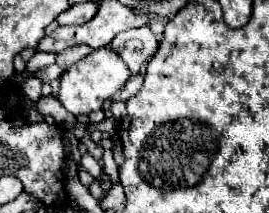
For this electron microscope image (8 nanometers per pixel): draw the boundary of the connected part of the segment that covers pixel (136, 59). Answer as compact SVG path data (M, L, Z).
M140 27L118 33L118 37L114 37L114 41L110 41L108 47L122 57L122 61L130 69L130 75L138 75L144 63L148 63L156 53L158 41L150 27Z

